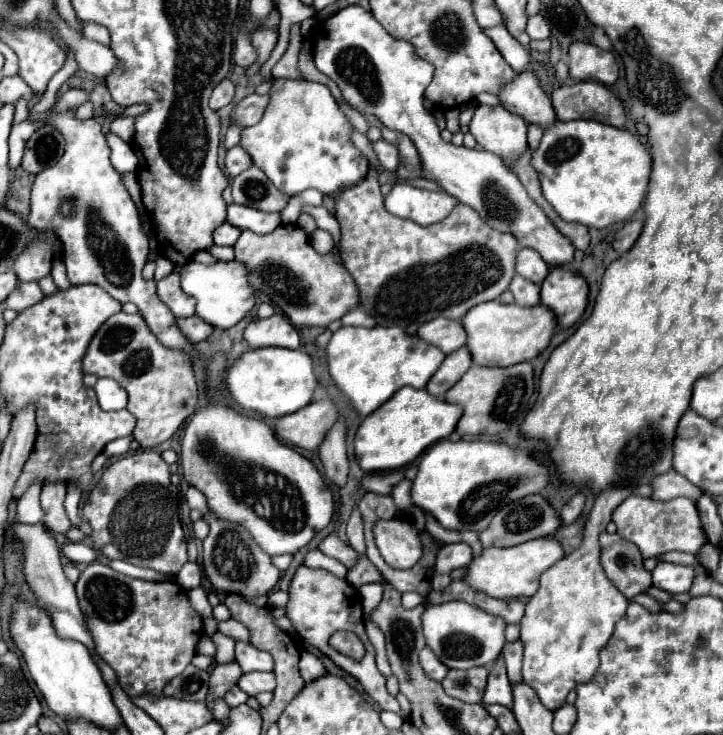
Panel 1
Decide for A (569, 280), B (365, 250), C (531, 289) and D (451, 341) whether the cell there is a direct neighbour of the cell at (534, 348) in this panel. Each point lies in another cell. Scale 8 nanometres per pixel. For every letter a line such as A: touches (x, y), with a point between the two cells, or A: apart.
A: touches (553, 313)
B: touches (476, 305)
C: touches (526, 306)
D: touches (465, 331)

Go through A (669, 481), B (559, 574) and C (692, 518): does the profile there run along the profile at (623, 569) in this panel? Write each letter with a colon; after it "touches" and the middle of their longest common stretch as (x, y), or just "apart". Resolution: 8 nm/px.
A: apart
B: touches (605, 572)
C: touches (633, 543)

